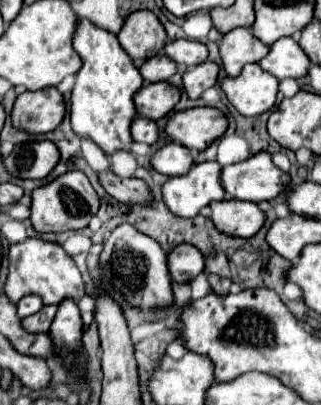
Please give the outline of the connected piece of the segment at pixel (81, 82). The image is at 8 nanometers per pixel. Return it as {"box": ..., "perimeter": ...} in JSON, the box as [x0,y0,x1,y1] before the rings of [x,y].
{"box":[71,18,143,154],"perimeter":[[[79,18],[73,48],[83,60],[71,90],[71,126],[77,136],[89,136],[105,154],[115,150],[129,150],[133,140],[129,134],[131,120],[135,118],[133,94],[143,86],[143,78],[135,68],[129,54],[119,46],[117,36],[93,22]]]}

